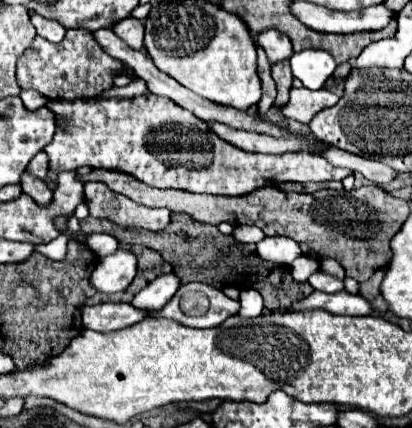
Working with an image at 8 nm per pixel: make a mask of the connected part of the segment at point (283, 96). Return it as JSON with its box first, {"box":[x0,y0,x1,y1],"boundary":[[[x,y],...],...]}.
{"box":[273,61,293,107],"boundary":[[[279,61],[273,65],[273,79],[277,83],[277,101],[275,101],[275,107],[283,107],[283,103],[287,103],[289,99],[289,89],[291,89],[291,81],[293,81],[293,75],[291,75],[291,67],[289,67],[289,61]]]}

